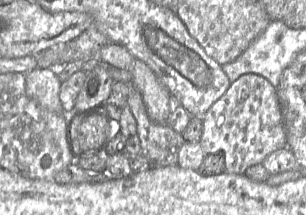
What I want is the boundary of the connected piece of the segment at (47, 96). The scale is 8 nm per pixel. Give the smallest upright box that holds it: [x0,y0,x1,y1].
[25,68,64,114]

